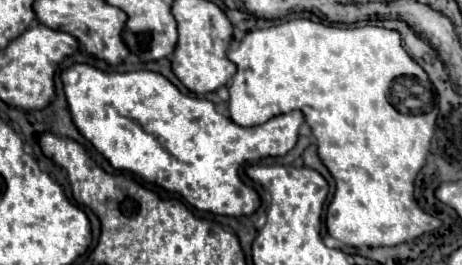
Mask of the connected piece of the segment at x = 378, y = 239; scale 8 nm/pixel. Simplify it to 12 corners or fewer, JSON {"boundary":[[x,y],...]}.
{"boundary":[[248,32],[228,112],[302,110],[336,182],[330,236],[396,246],[436,98],[398,32]]}

